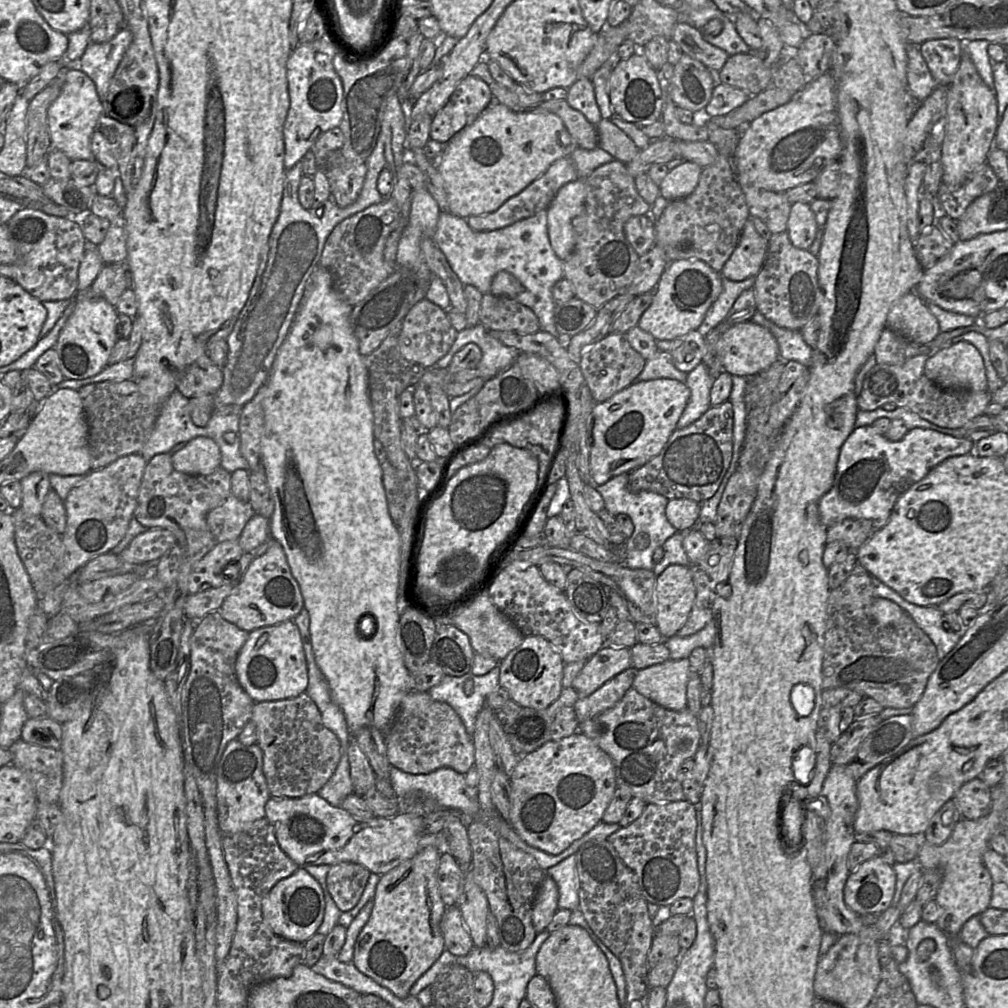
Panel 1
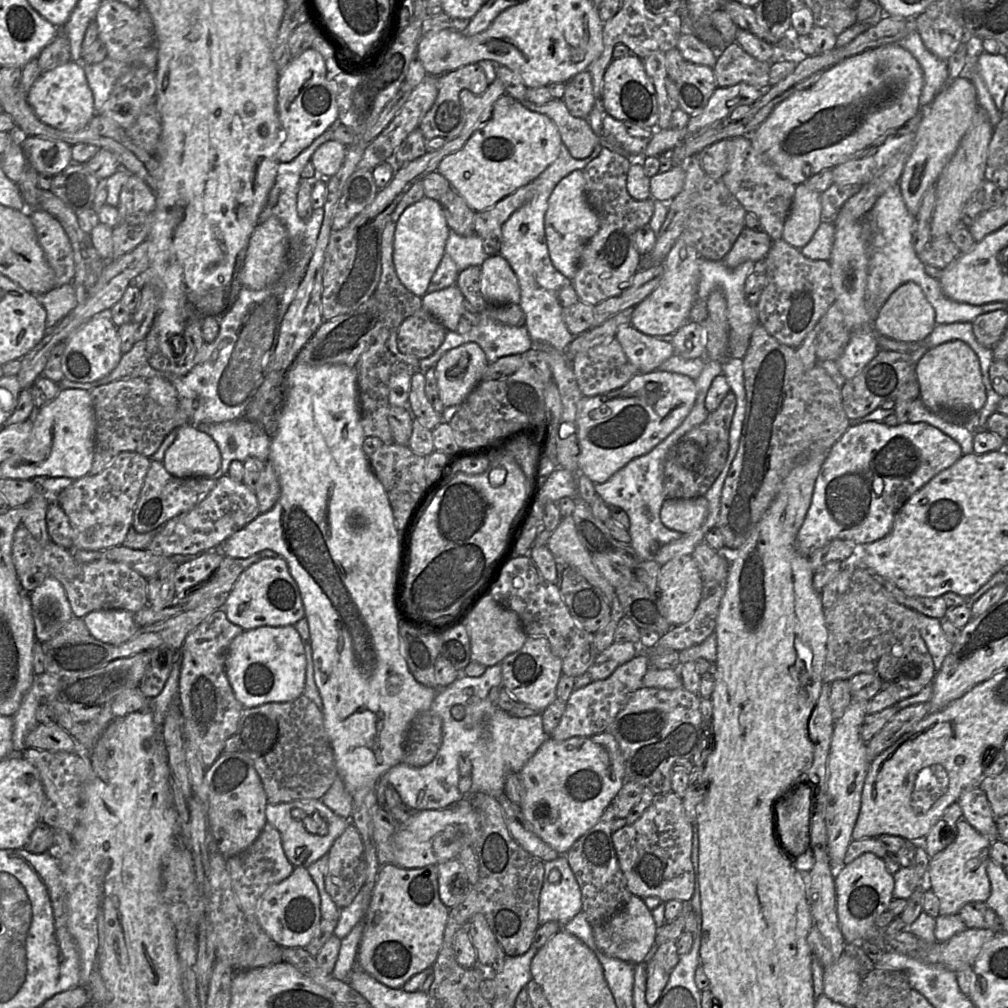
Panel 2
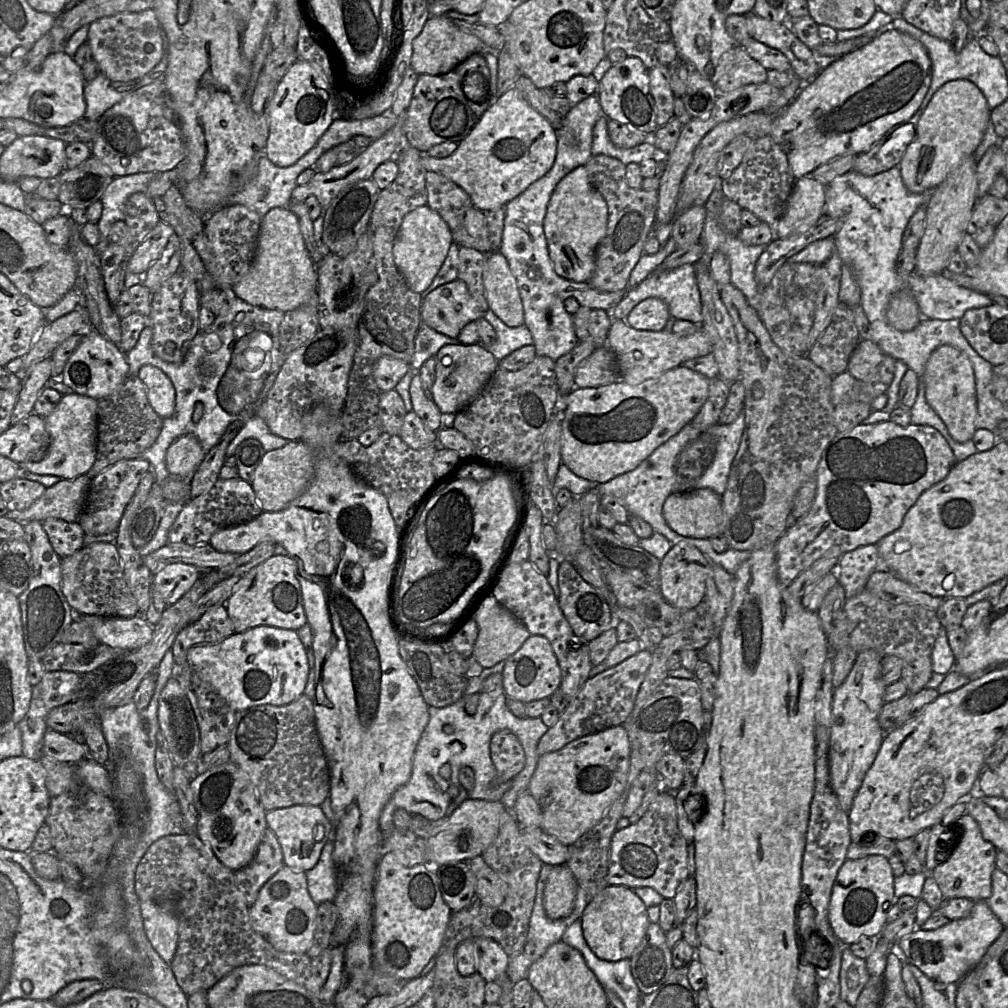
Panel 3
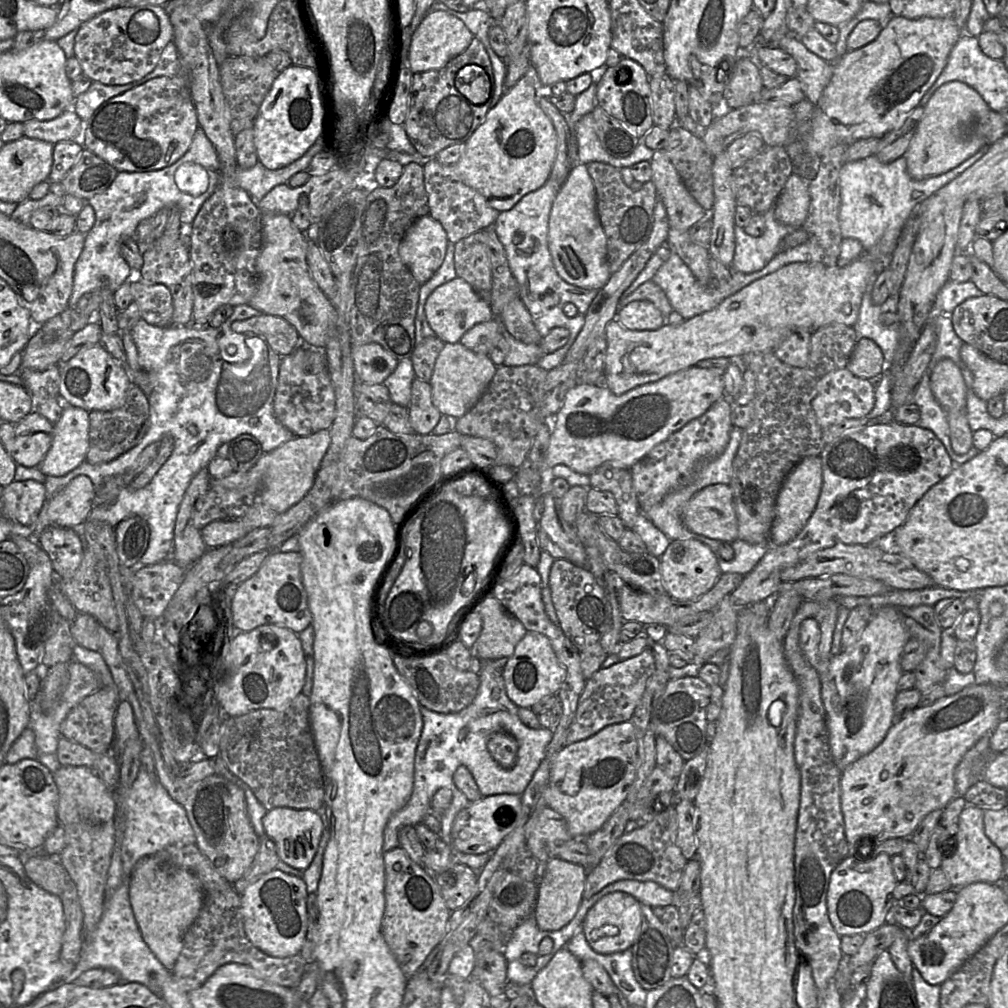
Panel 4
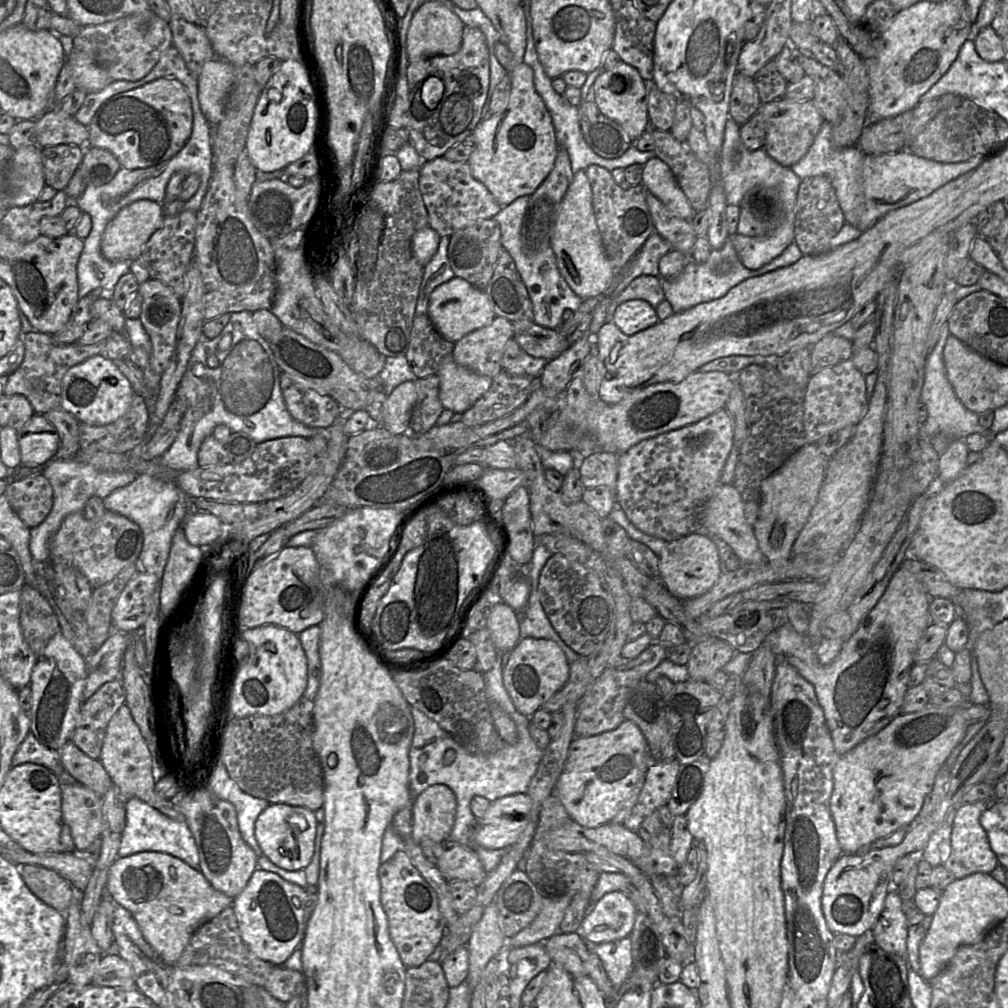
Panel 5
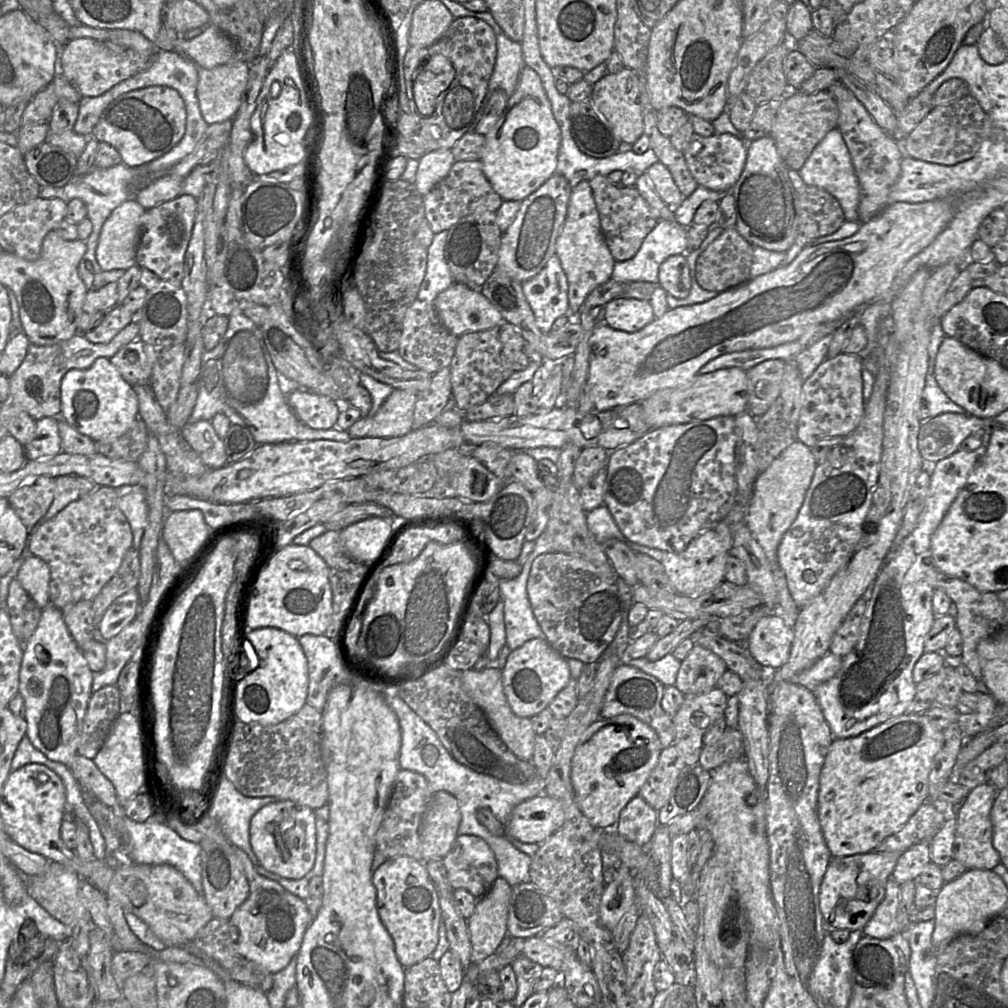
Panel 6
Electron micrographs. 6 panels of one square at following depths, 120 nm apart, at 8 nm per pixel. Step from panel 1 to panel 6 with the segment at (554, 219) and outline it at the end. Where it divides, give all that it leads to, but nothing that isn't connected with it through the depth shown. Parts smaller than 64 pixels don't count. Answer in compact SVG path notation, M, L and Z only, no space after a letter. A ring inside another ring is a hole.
M582 180L571 190L566 219L556 240L556 255L568 281L569 312L578 314L589 293L612 278L615 263L602 232L589 181Z

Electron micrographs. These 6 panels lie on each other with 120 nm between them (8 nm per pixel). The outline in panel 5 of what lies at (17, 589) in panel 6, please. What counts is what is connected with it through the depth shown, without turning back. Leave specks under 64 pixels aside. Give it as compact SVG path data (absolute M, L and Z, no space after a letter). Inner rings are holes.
M25 584L20 592L21 631L32 651L38 656L46 643L61 632L61 627L53 609L39 590Z

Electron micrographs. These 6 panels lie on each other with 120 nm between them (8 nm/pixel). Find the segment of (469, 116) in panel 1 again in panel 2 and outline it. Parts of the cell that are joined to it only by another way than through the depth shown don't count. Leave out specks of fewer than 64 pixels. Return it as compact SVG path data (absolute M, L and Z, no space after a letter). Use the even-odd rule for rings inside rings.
M478 63L469 64L438 76L438 93L435 102L418 125L425 140L429 141L435 137L451 140L458 136L464 126L464 111L459 99L460 92L468 90L474 95L481 95L488 86L486 75Z

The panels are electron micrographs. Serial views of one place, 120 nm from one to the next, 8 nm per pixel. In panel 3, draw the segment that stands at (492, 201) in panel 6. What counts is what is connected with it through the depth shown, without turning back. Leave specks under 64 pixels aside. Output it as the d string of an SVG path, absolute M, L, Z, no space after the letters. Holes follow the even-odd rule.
M426 172L427 205L437 212L453 231L462 222L466 210L473 206L470 196L445 176Z

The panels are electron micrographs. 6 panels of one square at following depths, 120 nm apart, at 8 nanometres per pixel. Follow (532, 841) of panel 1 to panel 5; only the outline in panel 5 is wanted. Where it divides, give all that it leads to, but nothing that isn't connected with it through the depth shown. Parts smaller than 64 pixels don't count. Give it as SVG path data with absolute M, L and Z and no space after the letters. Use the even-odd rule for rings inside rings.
M625 719L617 728L588 737L575 737L554 793L570 818L586 828L612 822L651 766L648 743L638 725Z

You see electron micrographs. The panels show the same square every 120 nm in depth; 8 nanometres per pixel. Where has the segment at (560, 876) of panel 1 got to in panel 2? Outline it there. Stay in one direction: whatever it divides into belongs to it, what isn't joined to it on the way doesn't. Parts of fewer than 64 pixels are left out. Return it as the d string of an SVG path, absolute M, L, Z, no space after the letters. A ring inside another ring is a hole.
M566 854L544 862L543 885L539 897L539 925L557 921L564 927L581 911L580 887L570 868ZM553 869L558 869L561 873L558 883L549 882L549 874Z

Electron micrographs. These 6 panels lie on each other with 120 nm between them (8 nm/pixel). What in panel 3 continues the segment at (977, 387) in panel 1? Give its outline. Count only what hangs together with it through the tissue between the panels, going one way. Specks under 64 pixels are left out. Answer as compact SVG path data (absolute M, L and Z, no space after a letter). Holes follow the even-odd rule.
M951 345L938 347L932 352L927 361L923 378L925 382L926 400L944 422L951 437L959 443L972 440L976 431L977 397L973 365L966 354Z

